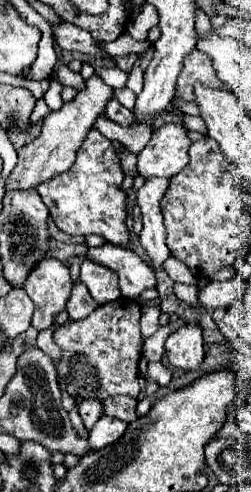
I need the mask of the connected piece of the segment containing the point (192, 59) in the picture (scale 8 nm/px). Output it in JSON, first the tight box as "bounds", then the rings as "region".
{"bounds":[176,50,228,102],"region":[[[192,50],[188,56],[184,56],[184,68],[178,76],[178,90],[176,96],[192,102],[192,84],[194,82],[204,82],[204,86],[216,86],[216,88],[228,88],[216,78],[216,70],[212,66],[212,60],[208,54],[200,50]]]}

